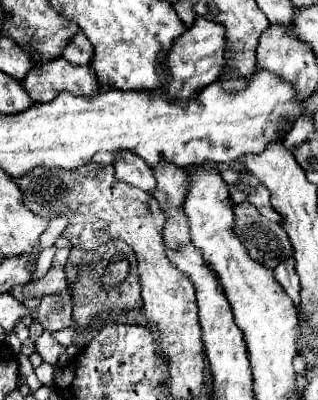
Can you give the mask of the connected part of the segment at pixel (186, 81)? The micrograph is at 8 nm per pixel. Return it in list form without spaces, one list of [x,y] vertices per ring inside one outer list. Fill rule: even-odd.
[[[196,16],[194,18],[194,24],[192,28],[188,28],[176,42],[174,46],[170,48],[168,52],[168,60],[166,60],[166,66],[168,66],[168,82],[162,90],[166,90],[168,98],[170,100],[178,100],[178,102],[186,102],[188,98],[192,98],[200,88],[216,82],[222,72],[224,72],[224,62],[226,62],[226,56],[224,56],[224,50],[226,50],[226,34],[224,34],[224,26],[220,26],[218,22],[212,22],[212,20],[206,20],[206,18],[200,18]]]

